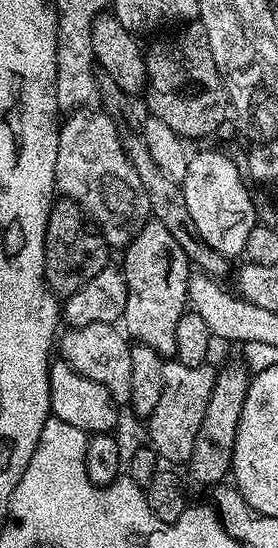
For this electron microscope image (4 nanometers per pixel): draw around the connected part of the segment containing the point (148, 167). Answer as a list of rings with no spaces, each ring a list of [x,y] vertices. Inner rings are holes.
[[[124,136],[123,149],[137,171],[137,179],[141,179],[141,187],[145,187],[145,195],[149,195],[151,217],[159,221],[161,227],[165,227],[165,231],[169,231],[169,235],[173,235],[173,239],[177,239],[177,243],[181,243],[181,247],[187,252],[187,260],[192,266],[198,267],[200,265],[203,268],[200,270],[206,276],[223,279],[223,276],[227,273],[227,265],[229,265],[228,258],[215,253],[199,237],[197,227],[194,226],[193,219],[189,215],[189,210],[185,205],[185,197],[180,189],[180,182],[169,179],[161,171],[161,167],[157,167],[157,163],[153,163],[153,159],[149,155],[148,148],[145,147],[142,136]]]

